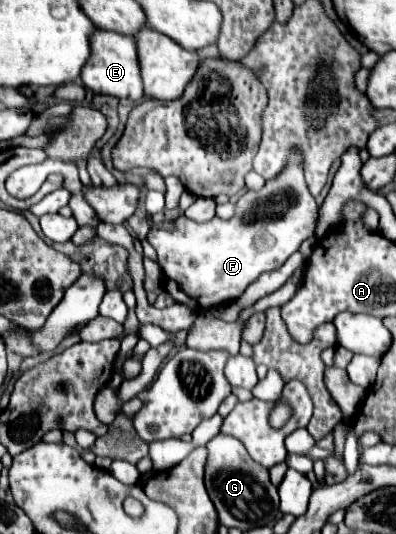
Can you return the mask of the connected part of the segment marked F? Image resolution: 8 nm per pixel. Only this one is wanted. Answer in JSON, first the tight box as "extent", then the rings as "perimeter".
{"extent":[147,148,317,310],"perimeter":[[[291,148],[287,156],[287,166],[273,180],[267,180],[261,190],[257,192],[247,190],[235,206],[237,206],[235,216],[229,220],[221,220],[215,216],[209,222],[197,224],[195,220],[189,220],[187,216],[179,216],[173,220],[173,230],[151,230],[147,234],[147,242],[159,254],[159,264],[165,274],[165,290],[179,304],[185,304],[193,310],[197,308],[209,310],[217,304],[237,300],[245,292],[245,288],[251,282],[255,282],[261,274],[281,268],[283,262],[293,252],[299,250],[301,242],[313,234],[315,220],[317,220],[317,202],[305,184],[303,154]]]}

